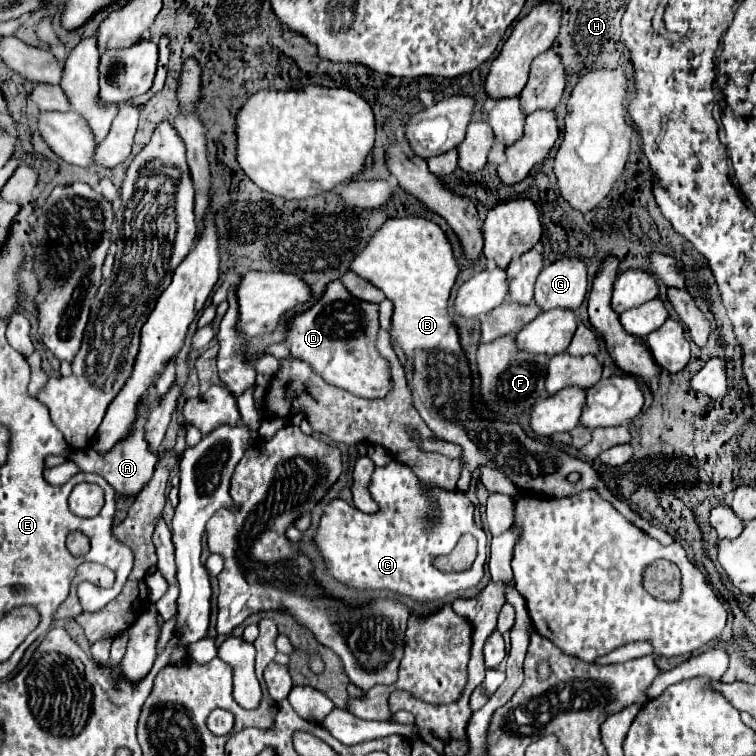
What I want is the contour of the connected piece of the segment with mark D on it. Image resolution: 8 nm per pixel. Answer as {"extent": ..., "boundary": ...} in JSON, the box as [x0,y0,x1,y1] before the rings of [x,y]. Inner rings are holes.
{"extent":[285,280,393,398],"boundary":[[[335,280],[327,286],[323,298],[315,306],[297,316],[285,344],[289,346],[291,356],[307,362],[329,384],[361,398],[385,398],[393,388],[393,380],[389,360],[377,352],[377,310],[379,304],[357,300],[339,280]],[[363,340],[367,340],[369,348],[361,346]]]}

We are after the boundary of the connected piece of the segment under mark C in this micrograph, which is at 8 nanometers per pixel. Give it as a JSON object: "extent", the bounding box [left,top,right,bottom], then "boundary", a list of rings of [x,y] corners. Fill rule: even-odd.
{"extent":[317,460,485,600],"boundary":[[[393,460],[385,468],[375,468],[371,478],[371,496],[381,506],[377,514],[365,514],[343,500],[333,500],[325,508],[317,532],[317,546],[327,560],[330,575],[355,588],[383,588],[417,600],[437,600],[455,594],[457,590],[471,588],[481,580],[485,532],[475,526],[475,508],[463,492],[447,492],[423,484],[407,464]],[[425,514],[439,514],[437,524],[425,528]],[[465,532],[479,540],[479,556],[471,564],[471,570],[449,574],[433,568],[431,560],[449,554]]]}

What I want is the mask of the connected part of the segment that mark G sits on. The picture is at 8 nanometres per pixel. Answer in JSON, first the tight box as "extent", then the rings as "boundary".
{"extent":[535,258,587,310],"boundary":[[[559,258],[543,268],[535,284],[535,302],[541,310],[577,310],[587,292],[587,264],[581,258]]]}

